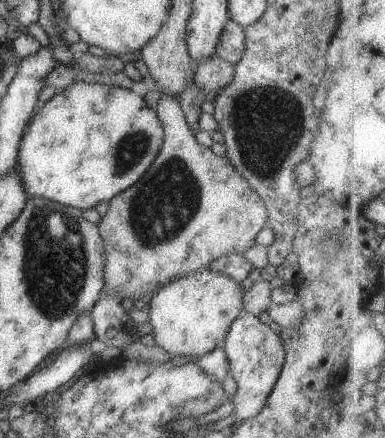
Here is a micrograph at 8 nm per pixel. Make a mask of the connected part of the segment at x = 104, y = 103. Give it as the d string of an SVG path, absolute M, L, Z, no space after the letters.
M76 80L39 105L28 132L22 136L17 158L19 175L28 196L44 197L84 211L136 184L156 158L164 138L157 112L148 108L145 101L130 89Z

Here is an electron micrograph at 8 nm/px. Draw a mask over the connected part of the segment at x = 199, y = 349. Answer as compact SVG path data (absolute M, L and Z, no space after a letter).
M203 269L170 281L148 301L147 313L150 316L149 322L153 326L151 333L156 345L166 349L172 357L180 354L180 356L189 356L191 360L195 356L200 358L203 354L216 350L227 337L231 324L244 312L244 291L238 281L214 269Z

